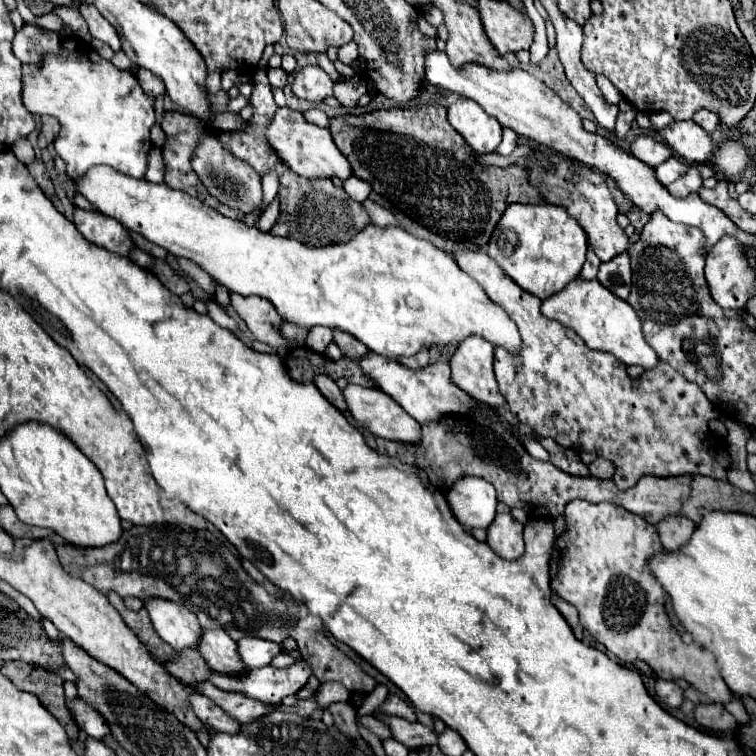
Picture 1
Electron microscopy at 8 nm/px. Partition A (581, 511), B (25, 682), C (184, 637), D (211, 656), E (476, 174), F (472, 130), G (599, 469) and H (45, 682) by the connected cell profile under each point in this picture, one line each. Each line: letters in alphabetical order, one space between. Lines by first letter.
A
B H
C
D
E
F
G

